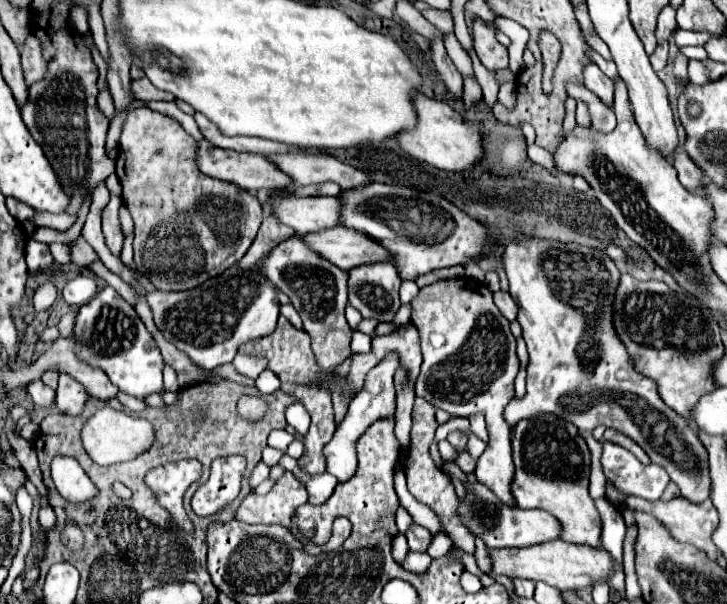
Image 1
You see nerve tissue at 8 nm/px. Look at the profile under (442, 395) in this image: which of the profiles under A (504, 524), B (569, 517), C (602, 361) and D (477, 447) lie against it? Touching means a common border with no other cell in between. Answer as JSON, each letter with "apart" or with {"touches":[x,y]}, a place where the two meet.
{"A":{"touches":[492,490]},"B":{"touches":[514,467]},"C":{"touches":[502,413]},"D":{"touches":[483,452]}}

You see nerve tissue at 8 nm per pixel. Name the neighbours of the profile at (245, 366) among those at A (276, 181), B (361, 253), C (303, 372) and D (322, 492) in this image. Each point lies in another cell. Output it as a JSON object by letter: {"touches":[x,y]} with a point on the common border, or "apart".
{"A":"apart","B":"apart","C":{"touches":[257,355]},"D":"apart"}

